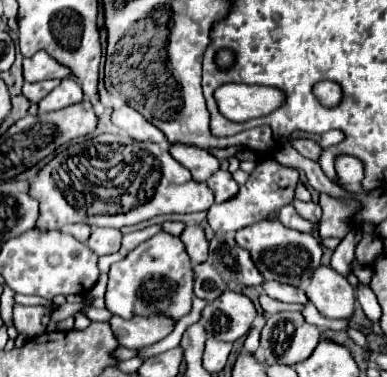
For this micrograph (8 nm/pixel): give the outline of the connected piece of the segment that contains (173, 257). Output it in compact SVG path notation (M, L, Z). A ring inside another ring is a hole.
M165 231L153 235L145 243L137 245L119 263L109 269L109 283L105 293L107 309L119 317L169 313L175 321L189 313L193 301L193 271L185 245L179 237Z

